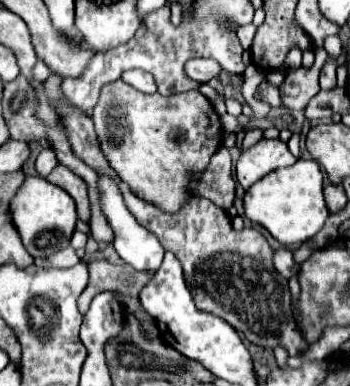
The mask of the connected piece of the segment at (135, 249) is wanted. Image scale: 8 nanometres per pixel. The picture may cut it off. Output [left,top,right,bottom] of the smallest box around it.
[99,177,163,273]

